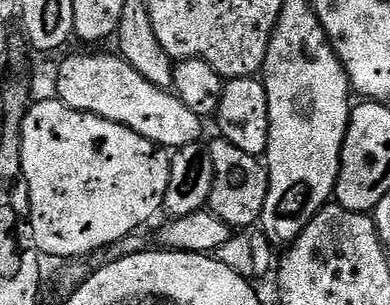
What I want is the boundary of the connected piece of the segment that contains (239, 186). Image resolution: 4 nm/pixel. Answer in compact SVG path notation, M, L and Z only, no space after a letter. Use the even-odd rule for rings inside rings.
M217 137L215 141L216 143L208 146L208 155L214 168L214 180L210 188L207 209L230 227L255 227L262 216L262 208L266 208L267 165L257 155L242 152L242 148L234 148L234 144L230 144L225 138Z

